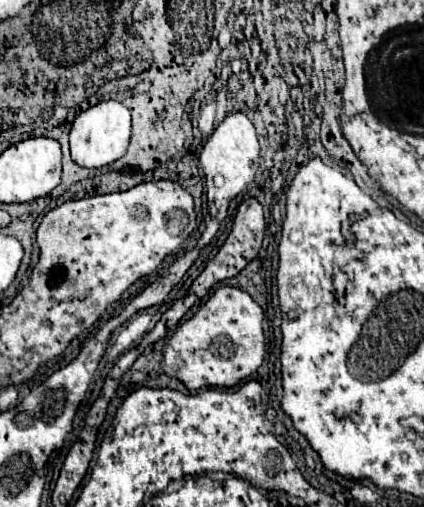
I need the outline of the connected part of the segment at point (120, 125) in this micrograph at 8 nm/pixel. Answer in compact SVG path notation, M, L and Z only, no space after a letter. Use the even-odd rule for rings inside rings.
M104 100L86 112L78 114L70 130L70 152L72 160L82 168L102 168L116 162L128 150L130 142L130 112L116 100Z

